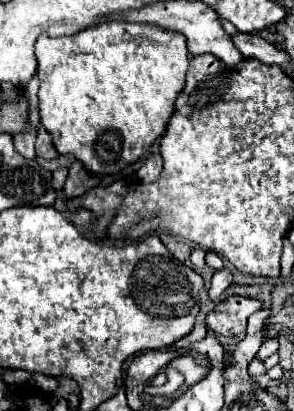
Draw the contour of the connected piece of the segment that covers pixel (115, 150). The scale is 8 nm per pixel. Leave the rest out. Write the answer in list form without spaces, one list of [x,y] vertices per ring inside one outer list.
[[[107,21],[98,26],[89,27],[85,30],[70,35],[70,37],[58,37],[50,39],[42,35],[36,41],[36,57],[38,57],[38,79],[40,79],[40,123],[44,129],[52,135],[52,143],[60,155],[74,155],[94,177],[106,177],[122,171],[130,163],[138,161],[150,145],[164,135],[166,125],[174,113],[174,103],[178,93],[182,93],[184,83],[186,83],[186,71],[190,63],[190,53],[186,49],[186,37],[182,33],[166,33],[164,29],[158,29],[156,25],[138,25],[138,23],[128,23],[124,21]]]

